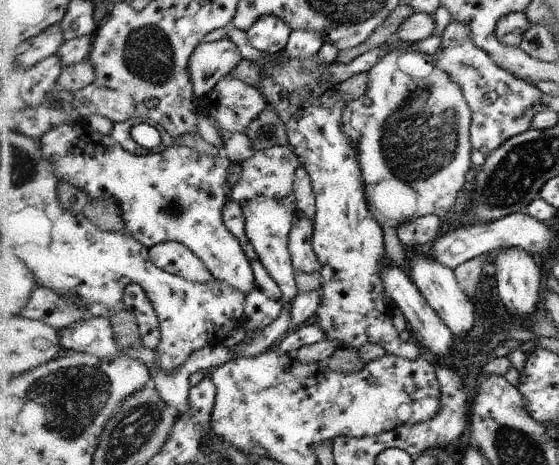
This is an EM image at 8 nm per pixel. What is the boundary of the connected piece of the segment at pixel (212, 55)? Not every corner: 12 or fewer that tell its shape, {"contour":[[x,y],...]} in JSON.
{"contour":[[229,38],[205,41],[189,69],[196,98],[210,95],[243,61]]}

